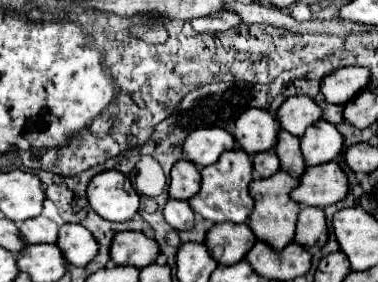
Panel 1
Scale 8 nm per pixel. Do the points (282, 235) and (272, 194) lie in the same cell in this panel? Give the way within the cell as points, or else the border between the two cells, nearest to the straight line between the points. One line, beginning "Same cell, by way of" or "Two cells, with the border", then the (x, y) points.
Same cell, by way of (279, 215)

